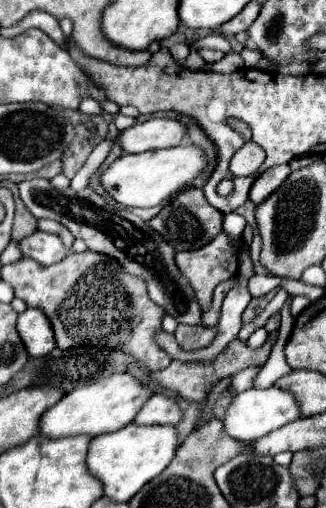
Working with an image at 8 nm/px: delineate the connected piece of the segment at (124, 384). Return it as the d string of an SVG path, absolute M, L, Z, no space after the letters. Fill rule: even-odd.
M114 373L110 377L98 379L90 385L82 385L70 391L62 401L58 401L52 409L48 409L40 419L42 435L46 437L70 437L90 433L92 437L100 433L112 433L132 423L142 405L150 399L152 391L144 387L130 373Z

